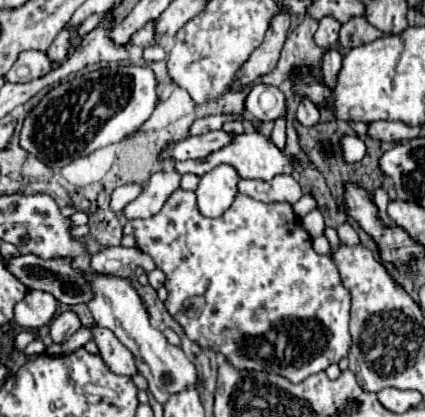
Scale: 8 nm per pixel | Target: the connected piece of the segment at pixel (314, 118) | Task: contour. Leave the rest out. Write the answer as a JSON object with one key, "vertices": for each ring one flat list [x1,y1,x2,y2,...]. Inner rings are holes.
{"vertices":[[304,99,296,111,296,117,298,121,304,125,304,127,314,127,318,121,320,121,320,113,316,109,316,105,310,101,310,99]]}

